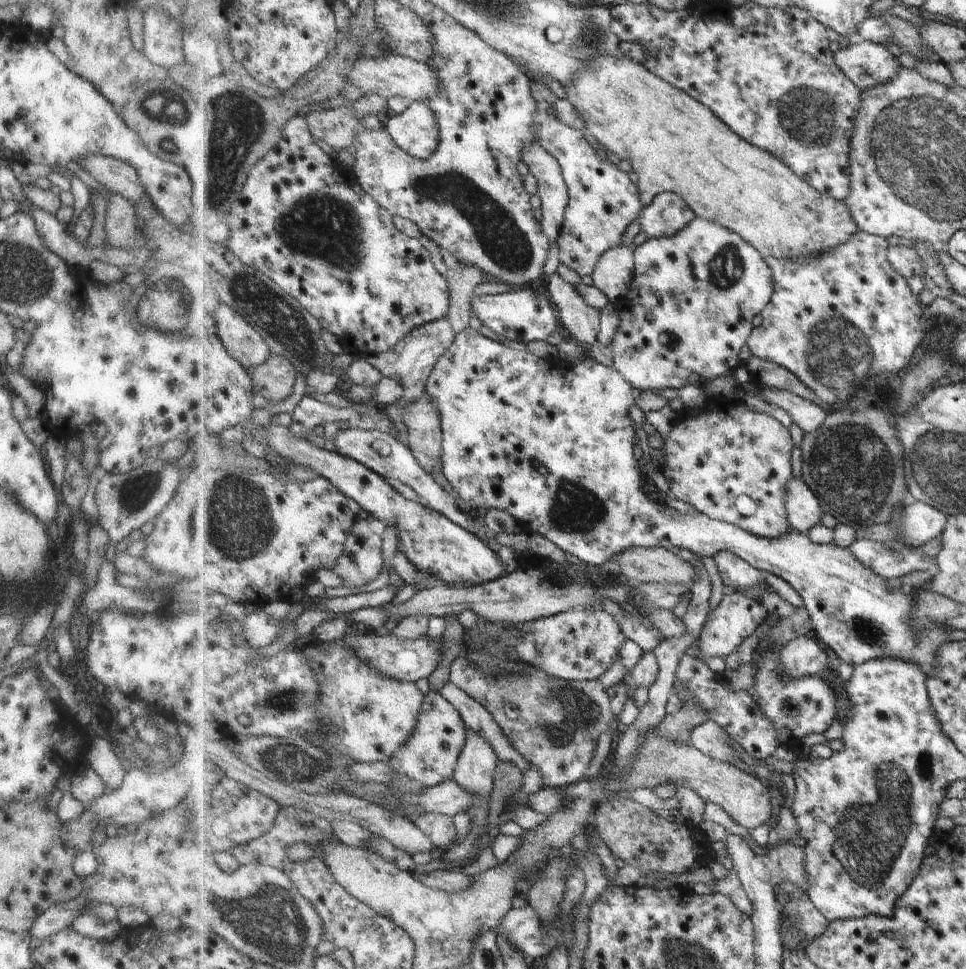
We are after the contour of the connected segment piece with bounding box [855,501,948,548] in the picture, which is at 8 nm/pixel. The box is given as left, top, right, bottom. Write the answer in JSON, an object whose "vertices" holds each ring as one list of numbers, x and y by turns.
{"vertices":[[912,501,905,506,899,527,893,524,871,525,867,528,855,525,855,529,858,530,857,540,865,538,884,543,891,539,901,539,907,546,919,548,925,542,942,536,947,523,948,516,944,512,930,504]]}

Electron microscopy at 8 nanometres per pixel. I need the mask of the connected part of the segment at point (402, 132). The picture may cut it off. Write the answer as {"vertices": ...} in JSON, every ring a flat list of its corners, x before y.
{"vertices":[[413,101,405,112,389,118,387,129,393,140,409,154,416,156,418,159,426,161,430,159,437,147,440,146,440,128,436,121,436,116,429,108,429,105,421,101]]}

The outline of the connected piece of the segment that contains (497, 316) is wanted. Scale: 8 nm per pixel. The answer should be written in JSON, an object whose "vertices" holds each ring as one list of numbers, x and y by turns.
{"vertices":[[529,286,528,289,522,291,490,295,473,295,470,300,472,314,475,315,480,322,494,331,497,335,511,338,519,342,527,343,533,340,547,340,549,334,557,332,559,320,553,315,554,310,551,302]]}

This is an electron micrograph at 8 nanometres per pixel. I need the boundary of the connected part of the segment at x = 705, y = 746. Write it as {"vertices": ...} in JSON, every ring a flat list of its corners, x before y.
{"vertices":[[705,721,695,727,691,734,691,744,713,758,728,763,741,762,741,756,735,752,729,733,715,721]]}

